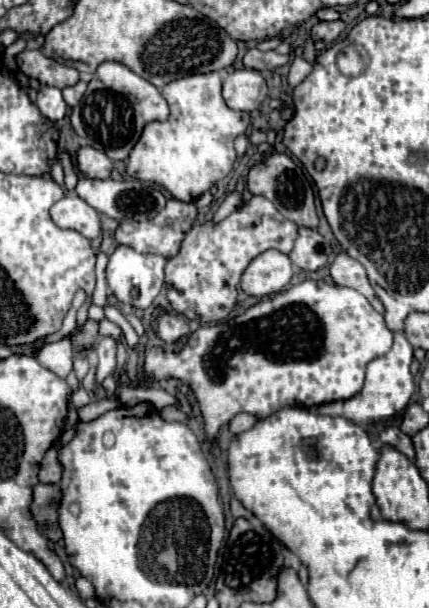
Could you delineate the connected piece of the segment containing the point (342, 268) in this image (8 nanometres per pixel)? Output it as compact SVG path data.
M341 251L335 257L335 261L331 263L331 277L333 277L333 281L337 285L343 285L343 287L351 287L351 289L361 291L369 301L371 299L377 299L373 287L367 281L365 267L359 261L355 261L353 257L349 257L345 251Z

